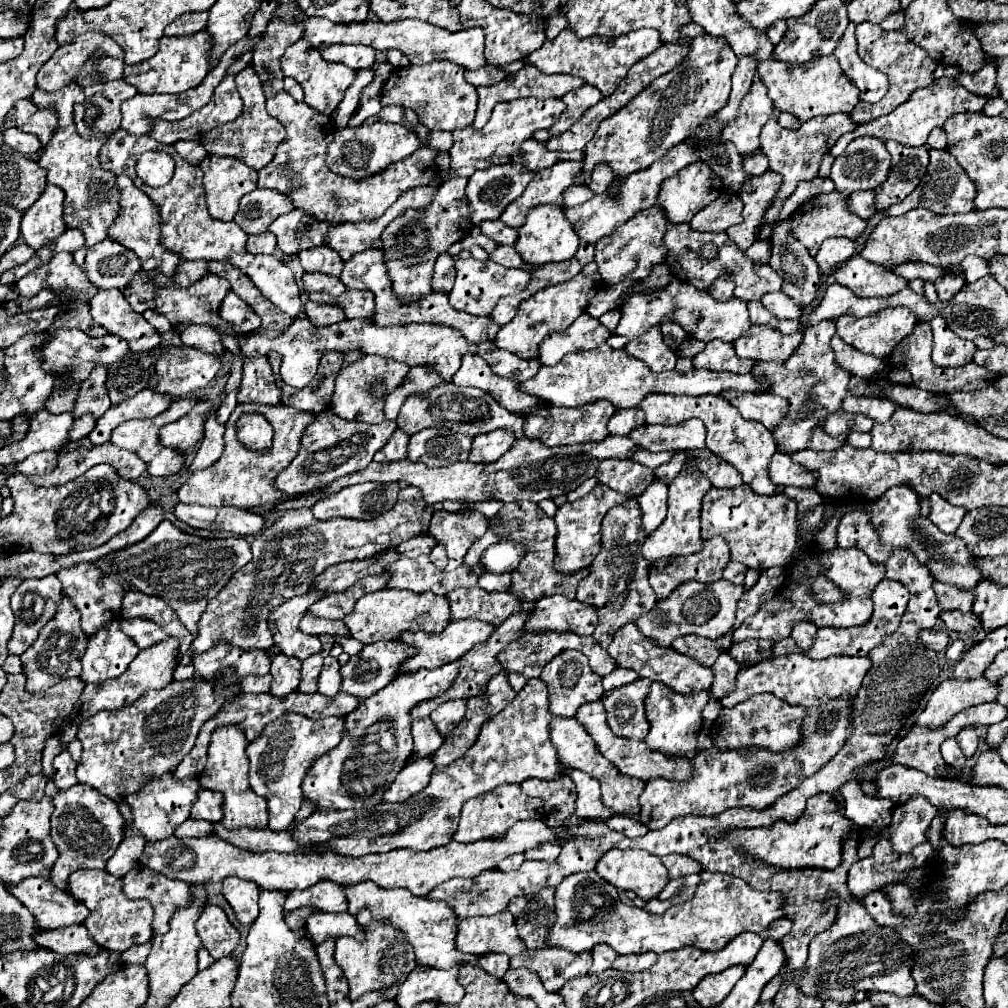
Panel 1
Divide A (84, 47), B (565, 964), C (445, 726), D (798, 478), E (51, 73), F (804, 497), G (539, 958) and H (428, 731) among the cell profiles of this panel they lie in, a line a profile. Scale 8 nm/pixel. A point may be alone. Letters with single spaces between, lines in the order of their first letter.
A E
B G
C
D
F
H

